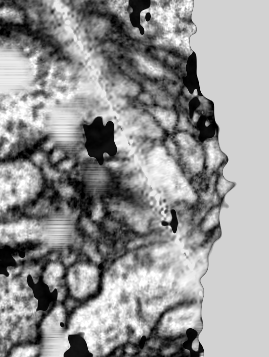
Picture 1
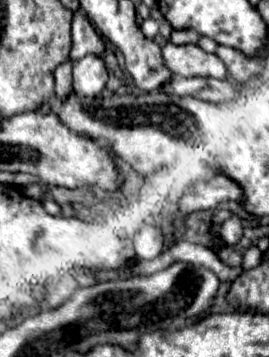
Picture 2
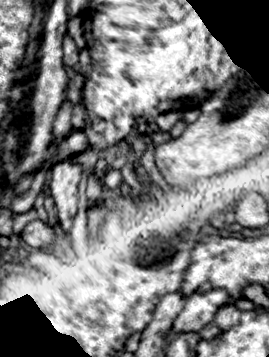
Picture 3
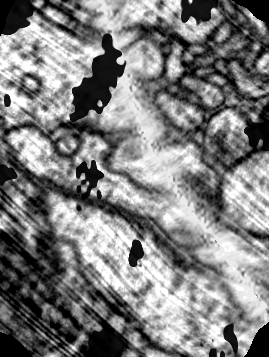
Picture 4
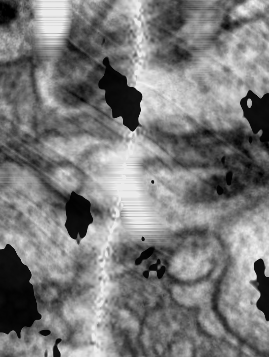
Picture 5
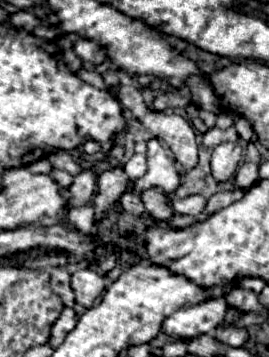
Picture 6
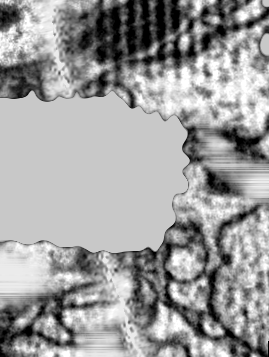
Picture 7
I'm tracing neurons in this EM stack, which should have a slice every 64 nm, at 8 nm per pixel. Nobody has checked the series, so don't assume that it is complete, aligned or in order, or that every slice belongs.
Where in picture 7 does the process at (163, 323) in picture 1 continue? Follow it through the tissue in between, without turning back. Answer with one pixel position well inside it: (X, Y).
(98, 319)

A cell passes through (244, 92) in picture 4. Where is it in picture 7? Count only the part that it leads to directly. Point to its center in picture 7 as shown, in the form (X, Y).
(210, 326)

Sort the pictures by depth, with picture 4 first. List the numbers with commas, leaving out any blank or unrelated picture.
4, 5, 7, 2, 3, 6, 1

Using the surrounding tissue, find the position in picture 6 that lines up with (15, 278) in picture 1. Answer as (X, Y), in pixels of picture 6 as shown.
(25, 285)

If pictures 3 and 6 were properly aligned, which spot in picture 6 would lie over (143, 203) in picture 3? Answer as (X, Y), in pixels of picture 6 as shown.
(127, 204)

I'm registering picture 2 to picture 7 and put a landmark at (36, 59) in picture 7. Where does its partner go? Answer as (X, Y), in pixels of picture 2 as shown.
(218, 319)

